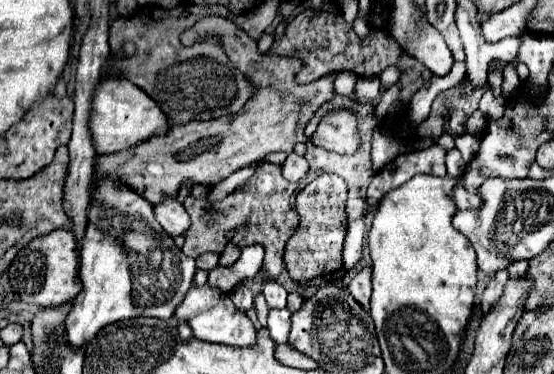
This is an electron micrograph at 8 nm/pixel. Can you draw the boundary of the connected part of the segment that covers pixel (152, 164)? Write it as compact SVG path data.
M205 16L195 26L181 34L181 42L193 46L203 42L209 36L217 36L223 44L229 60L245 72L245 76L257 84L257 92L249 98L249 102L241 108L241 112L221 116L215 120L195 120L191 124L181 124L165 134L151 136L149 140L137 144L137 148L99 156L97 172L121 176L125 184L129 184L137 194L141 194L151 204L161 204L167 196L177 196L183 182L213 186L235 170L249 166L251 162L263 158L271 152L291 154L297 142L303 142L303 130L323 104L333 100L333 76L317 78L309 84L297 84L295 76L303 68L303 62L297 58L281 58L275 54L259 54L257 42L249 38L241 28L237 28L231 20L221 16Z

